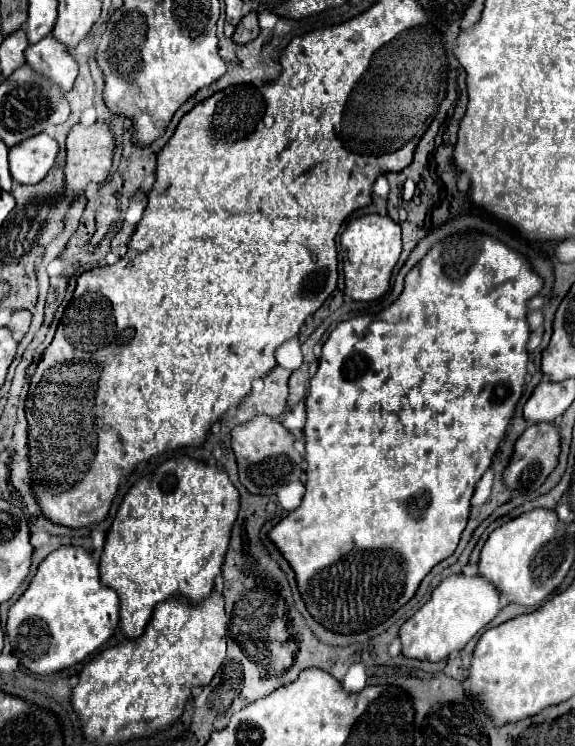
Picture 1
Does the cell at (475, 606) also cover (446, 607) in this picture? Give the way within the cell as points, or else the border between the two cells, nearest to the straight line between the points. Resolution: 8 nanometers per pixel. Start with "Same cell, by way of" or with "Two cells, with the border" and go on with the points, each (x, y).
Same cell, by way of (465, 603)

